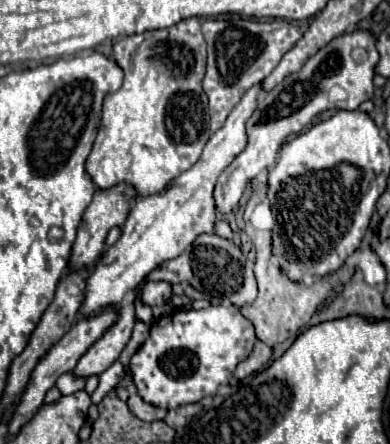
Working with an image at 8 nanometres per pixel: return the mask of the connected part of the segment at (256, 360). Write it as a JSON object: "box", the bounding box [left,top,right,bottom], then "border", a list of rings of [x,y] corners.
{"box":[234,340,272,380],"border":[[[256,340],[256,346],[254,346],[252,354],[244,362],[240,362],[240,366],[236,368],[234,376],[238,380],[244,380],[244,378],[248,378],[248,376],[264,370],[266,364],[270,362],[270,358],[272,358],[272,348],[266,346],[264,342],[260,342],[260,340]]]}

